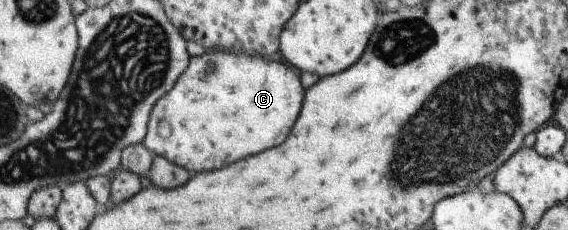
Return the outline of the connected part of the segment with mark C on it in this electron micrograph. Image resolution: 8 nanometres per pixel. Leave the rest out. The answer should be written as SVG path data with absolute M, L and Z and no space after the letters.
M206 51L201 56L192 57L184 74L185 78L181 78L181 82L177 82L177 86L157 102L144 143L156 156L167 154L175 164L193 172L215 170L283 144L289 138L305 102L305 88L297 70L285 62L269 62L257 54Z

